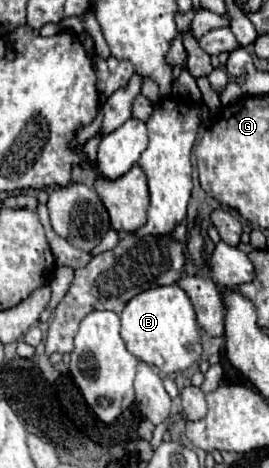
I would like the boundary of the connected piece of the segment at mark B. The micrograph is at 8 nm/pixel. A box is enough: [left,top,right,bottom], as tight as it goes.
[121,284,201,374]

